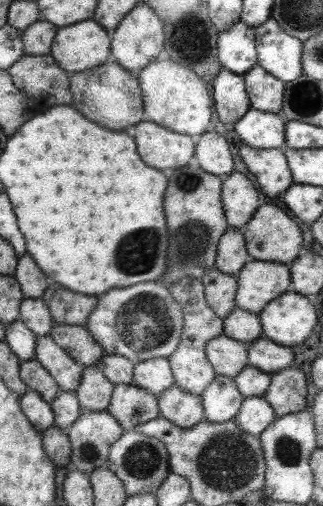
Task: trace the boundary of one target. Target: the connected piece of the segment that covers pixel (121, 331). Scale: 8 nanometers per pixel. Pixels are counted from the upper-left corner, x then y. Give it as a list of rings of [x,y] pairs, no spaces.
[[[146,281],[123,289],[109,289],[98,297],[83,326],[106,355],[126,357],[137,364],[151,358],[168,358],[173,353],[180,341],[182,311],[168,288],[159,281]]]

